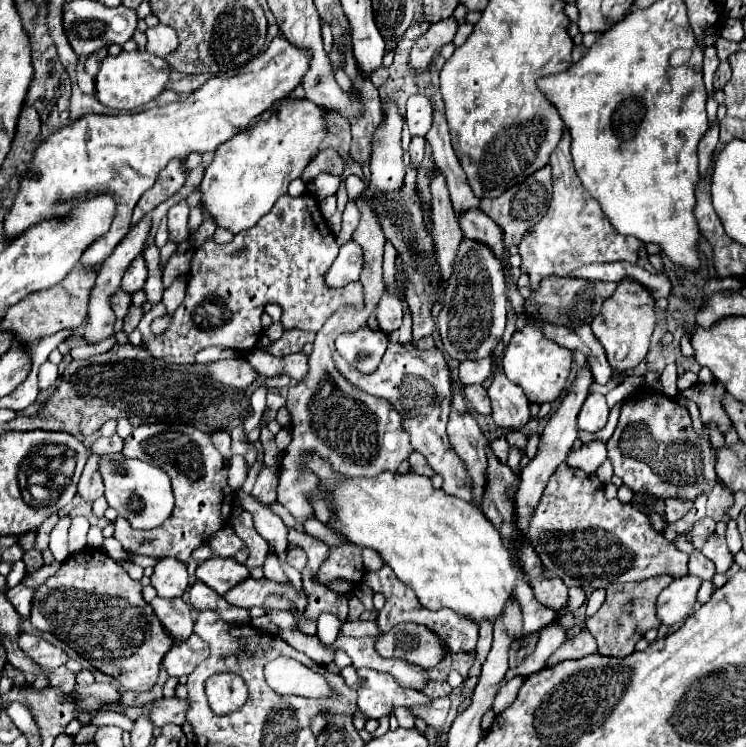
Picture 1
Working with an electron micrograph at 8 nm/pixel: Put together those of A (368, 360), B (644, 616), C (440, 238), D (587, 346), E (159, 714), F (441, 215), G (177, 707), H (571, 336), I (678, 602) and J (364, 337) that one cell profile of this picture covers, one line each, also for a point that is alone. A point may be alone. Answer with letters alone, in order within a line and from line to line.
A J
B
C F
D H
E G
I

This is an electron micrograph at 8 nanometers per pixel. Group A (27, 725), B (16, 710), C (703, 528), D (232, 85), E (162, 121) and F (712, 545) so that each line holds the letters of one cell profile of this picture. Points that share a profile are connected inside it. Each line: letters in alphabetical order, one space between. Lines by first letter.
A B
C
D E
F

